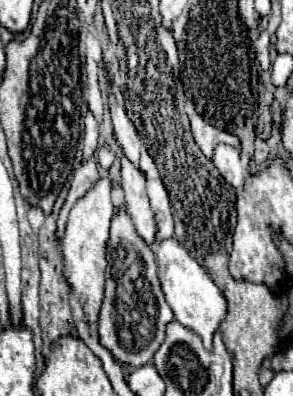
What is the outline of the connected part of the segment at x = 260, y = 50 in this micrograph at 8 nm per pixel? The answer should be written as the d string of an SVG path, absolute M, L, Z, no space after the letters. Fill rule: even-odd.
M263 31L263 33L259 35L259 39L257 39L253 45L259 69L262 71L269 69L271 67L269 55L269 33Z

